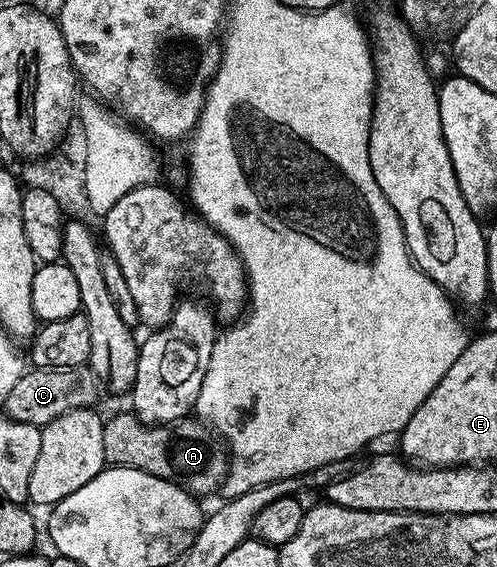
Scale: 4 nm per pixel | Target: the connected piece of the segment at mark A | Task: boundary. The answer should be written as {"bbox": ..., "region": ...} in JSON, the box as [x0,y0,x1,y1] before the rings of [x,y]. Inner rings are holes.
{"bbox":[103,415,230,497],"region":[[[114,415],[103,422],[104,457],[111,467],[140,469],[180,485],[191,495],[203,497],[221,488],[230,467],[230,457],[221,438],[205,422],[194,417],[169,425],[141,423],[137,415]]]}

